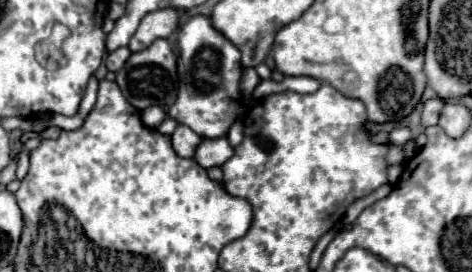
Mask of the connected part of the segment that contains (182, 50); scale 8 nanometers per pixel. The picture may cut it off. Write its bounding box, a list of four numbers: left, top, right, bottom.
[169,16,245,138]

